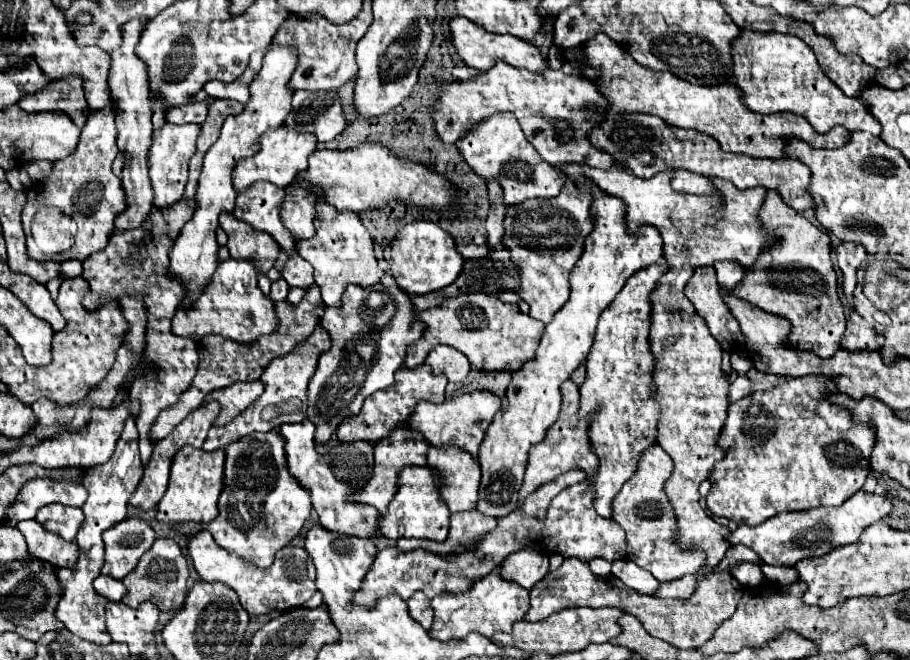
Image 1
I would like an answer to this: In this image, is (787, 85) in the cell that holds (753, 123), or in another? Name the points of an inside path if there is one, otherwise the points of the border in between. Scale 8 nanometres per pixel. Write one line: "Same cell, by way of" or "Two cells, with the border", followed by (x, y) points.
Two cells, with the border (733, 84), (737, 85), (739, 90), (742, 90), (743, 104), (749, 110), (764, 115), (776, 113), (798, 114), (800, 117), (805, 117), (818, 133)

